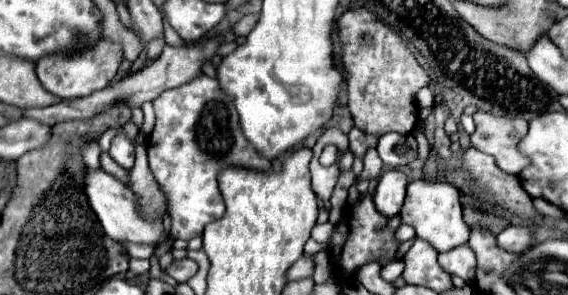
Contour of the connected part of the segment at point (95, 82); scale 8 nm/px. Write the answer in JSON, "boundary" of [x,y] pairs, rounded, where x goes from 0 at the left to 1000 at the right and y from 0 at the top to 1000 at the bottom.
{"boundary":[[[176,136],[158,176],[144,176],[141,190],[81,190],[67,203],[63,251],[85,312],[95,312],[99,325],[109,332],[134,332],[187,298],[204,258],[211,203],[215,203],[215,163]]]}

